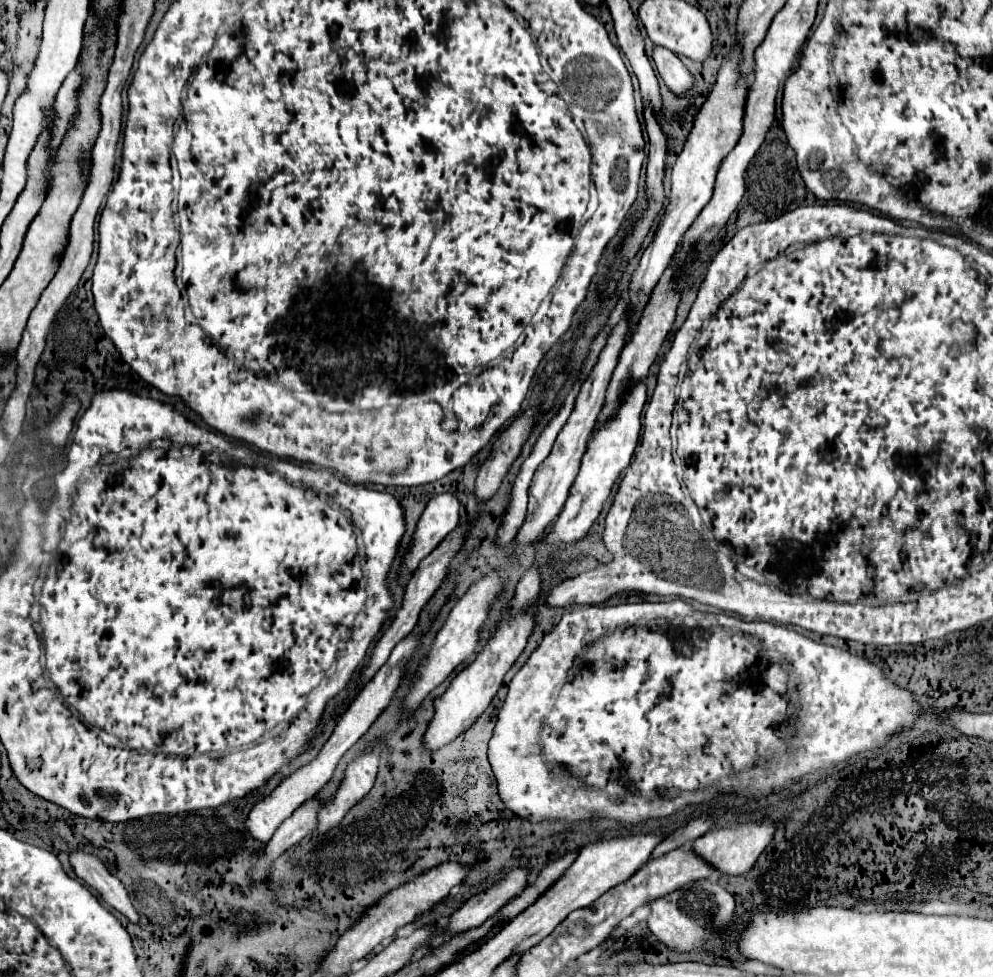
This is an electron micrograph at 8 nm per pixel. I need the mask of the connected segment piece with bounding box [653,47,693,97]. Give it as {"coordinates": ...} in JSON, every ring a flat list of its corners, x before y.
{"coordinates":[[655,47,653,59,655,59,657,71,659,71,663,83,677,97,683,97,693,87,693,75,689,73,689,69,681,63,681,59,673,51,663,49,663,47]]}

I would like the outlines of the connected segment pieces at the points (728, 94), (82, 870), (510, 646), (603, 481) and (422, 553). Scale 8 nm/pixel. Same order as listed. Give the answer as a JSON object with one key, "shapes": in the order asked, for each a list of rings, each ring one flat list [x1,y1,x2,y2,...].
{"shapes":[[[735,43,719,69,713,91,709,93,703,107,695,115,695,121,693,121,693,127,687,135,683,151,677,155,677,161,673,165,673,173,671,173,669,203,667,203,665,213,659,221,657,233,655,233,651,245,645,249,645,253,639,261,639,267,631,279,631,287,629,287,629,301,633,307,631,331,635,329,639,317,645,309,645,303,649,301,649,295,651,295,653,287,657,285,661,273,667,269,675,249,683,241,685,231,691,227,691,223,701,213,701,209,709,203,709,199,713,195,713,185,715,185,715,175,717,175,719,165,731,153,731,149,737,145,737,141,741,137,745,91,749,89,749,83,751,83,751,77,745,77,745,81,737,81,737,77,741,75,741,73,737,73,737,69,741,65,741,57,743,57,743,51,741,51,739,43]],[[75,851,75,853,69,853,69,861,75,875,83,879,89,887,93,887,109,907,115,907,117,911,121,911,131,923,139,923,139,915,131,905,131,899,123,883,117,877,113,877,95,855,85,851]],[[533,567,525,573,525,577,517,583,515,599,511,601,511,617,505,619,505,623,487,639,487,645,477,653,475,661,469,663,463,671,457,673,457,677,451,681,449,689,435,699,435,717,429,723,429,729,425,733,425,747,429,751,437,751,439,747,453,741,457,735,461,735,473,721,489,707,491,699,499,691,505,673,511,669,515,659,521,655,527,637,533,633,535,627,535,611,539,601,539,589,541,589,541,577,539,569]],[[639,381,631,387,629,393,625,393,627,397,623,397,621,405,617,407,617,411,593,433,593,437,589,439,585,457,581,459,581,469,575,477,575,483,571,485,569,491,569,499,561,511,561,515,555,521,553,531,547,535,547,543,559,547,565,543,575,543,579,539,583,539,589,531,589,527,593,525,593,521,599,517,601,507,605,503,605,499,609,497,613,483,617,481,619,473,625,471,631,463,631,455,639,443,639,431,641,431,641,411,643,405,647,401,647,387,645,381]],[[453,493,435,495,427,503,417,523,417,531,405,561,405,573,401,579,407,579,411,571,417,569,419,561,427,557,457,525,459,525,459,499]]]}

